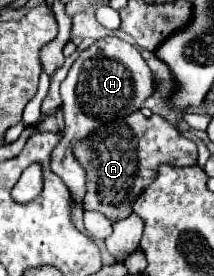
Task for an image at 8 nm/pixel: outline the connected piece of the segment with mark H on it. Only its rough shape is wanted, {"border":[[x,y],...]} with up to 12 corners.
{"border":[[116,36],[80,52],[62,82],[62,138],[50,168],[82,204],[70,148],[140,110],[156,76]]}

